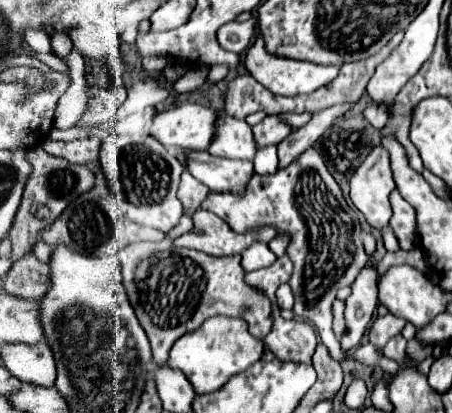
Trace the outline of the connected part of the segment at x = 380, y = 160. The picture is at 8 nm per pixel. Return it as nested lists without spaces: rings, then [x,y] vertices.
[[[376,147],[350,179],[350,199],[376,231],[388,229],[392,217],[390,193],[396,189],[390,157],[384,147]]]

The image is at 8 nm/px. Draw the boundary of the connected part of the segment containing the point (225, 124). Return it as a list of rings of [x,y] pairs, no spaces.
[[[223,110],[219,112],[215,125],[214,139],[207,152],[222,155],[228,159],[248,159],[254,161],[258,151],[252,127],[245,120],[234,119]]]

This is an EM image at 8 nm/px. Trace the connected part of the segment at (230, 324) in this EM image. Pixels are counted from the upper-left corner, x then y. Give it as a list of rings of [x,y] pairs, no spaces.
[[[210,317],[196,331],[186,333],[174,343],[168,365],[172,369],[180,369],[194,385],[198,395],[206,395],[222,389],[230,377],[246,371],[250,365],[260,361],[264,347],[264,341],[258,341],[254,335],[250,335],[244,319]]]

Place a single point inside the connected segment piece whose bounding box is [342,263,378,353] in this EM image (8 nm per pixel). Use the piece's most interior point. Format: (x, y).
(360, 305)

